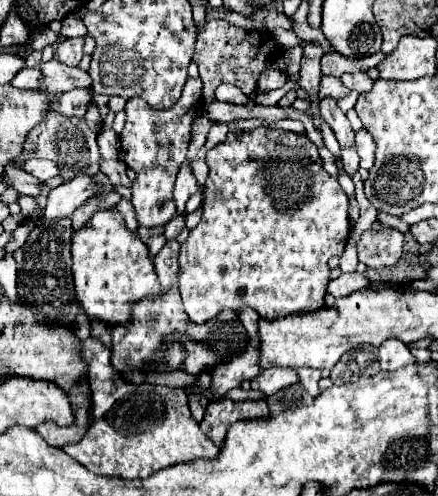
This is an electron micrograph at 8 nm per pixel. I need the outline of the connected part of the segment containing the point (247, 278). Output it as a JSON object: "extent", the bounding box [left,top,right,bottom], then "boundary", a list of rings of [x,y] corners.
{"extent":[179,127,351,323],"boundary":[[[255,127],[251,131],[239,131],[239,129],[231,129],[227,133],[227,139],[219,145],[215,145],[213,149],[207,151],[205,163],[209,167],[209,177],[205,183],[205,199],[203,199],[203,215],[201,221],[195,229],[191,229],[189,239],[181,245],[181,253],[179,253],[179,267],[181,267],[181,275],[179,275],[179,289],[181,289],[181,297],[183,297],[183,305],[185,305],[185,313],[189,315],[189,319],[193,323],[205,323],[209,319],[213,319],[221,307],[229,307],[233,311],[237,311],[241,305],[249,305],[251,309],[255,309],[261,317],[267,317],[269,321],[275,321],[277,317],[287,317],[287,315],[295,315],[295,313],[309,313],[309,311],[317,311],[323,307],[323,297],[325,297],[325,287],[329,283],[329,267],[327,261],[333,255],[341,255],[345,249],[345,243],[349,239],[349,231],[351,231],[351,223],[349,223],[349,201],[345,191],[341,189],[341,185],[337,183],[337,179],[329,177],[329,173],[323,169],[323,161],[319,157],[317,145],[309,141],[309,137],[305,133],[289,133],[289,131],[281,131],[281,129],[271,129],[271,127]]]}

